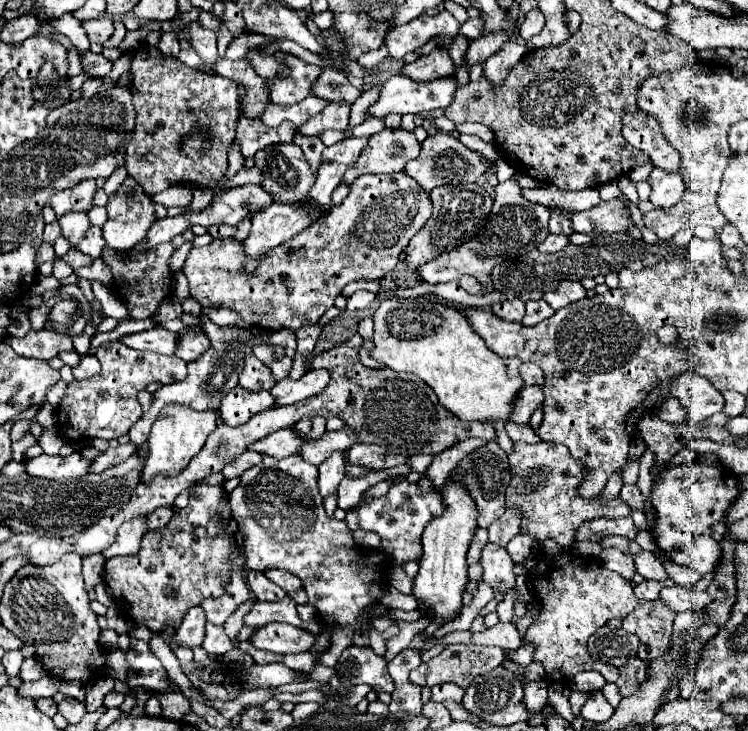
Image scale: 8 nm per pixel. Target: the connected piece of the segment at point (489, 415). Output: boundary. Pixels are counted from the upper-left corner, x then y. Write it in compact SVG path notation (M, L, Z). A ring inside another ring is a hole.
M384 298L374 312L374 350L372 358L396 372L408 372L422 378L438 396L440 404L450 410L460 420L472 422L492 422L508 420L514 412L518 392L524 388L524 380L518 374L520 358L500 358L492 352L486 342L474 332L468 324L468 318L462 316L462 310L450 308L442 302L426 300L402 300L402 298Z

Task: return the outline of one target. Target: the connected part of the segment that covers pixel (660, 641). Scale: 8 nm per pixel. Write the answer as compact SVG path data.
M658 598L654 602L640 602L638 608L622 620L622 630L640 638L640 660L654 660L660 652L668 650L674 616L676 612Z

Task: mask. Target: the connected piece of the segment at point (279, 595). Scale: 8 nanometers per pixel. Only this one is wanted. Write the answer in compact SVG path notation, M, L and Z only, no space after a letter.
M248 572L246 574L246 580L248 580L248 586L250 586L252 594L258 600L276 602L276 600L282 600L286 596L286 592L280 586L276 586L272 580L268 580L264 576L264 572Z

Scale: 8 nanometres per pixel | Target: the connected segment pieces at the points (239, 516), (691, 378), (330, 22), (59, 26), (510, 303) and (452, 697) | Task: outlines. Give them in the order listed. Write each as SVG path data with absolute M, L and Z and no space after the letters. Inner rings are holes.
M262 454L262 464L252 466L242 474L240 494L236 486L228 498L232 516L244 538L246 566L250 570L288 570L302 580L308 604L320 612L326 624L348 626L380 598L388 568L386 560L382 560L376 550L368 552L368 562L364 562L346 522L326 516L316 478L318 468L300 454L282 460ZM264 466L286 468L274 468L274 472L266 474ZM294 474L304 474L304 482L294 478Z
M686 372L672 384L672 394L686 406L690 422L704 422L724 408L724 396L698 372Z
M332 10L322 12L322 14L314 16L314 22L316 22L316 26L318 26L320 30L328 30L328 28L334 26L334 12L332 12Z
M72 14L70 16L62 16L62 20L48 20L48 24L52 24L58 32L66 34L70 38L70 42L78 48L78 50L88 50L90 48L90 40L82 28L82 22L76 20Z
M504 300L492 304L492 312L504 320L520 322L524 316L524 302L522 300Z
M444 684L432 688L432 700L434 702L462 702L464 690L458 688L456 684Z

